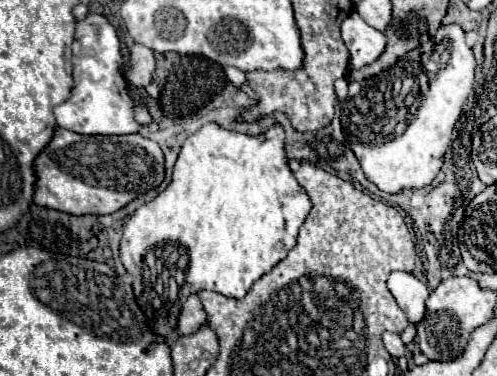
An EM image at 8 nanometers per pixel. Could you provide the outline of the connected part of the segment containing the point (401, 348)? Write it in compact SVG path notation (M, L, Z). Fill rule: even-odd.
M383 333L383 343L385 343L385 349L389 351L389 355L393 357L393 359L397 359L397 357L401 357L403 353L405 353L405 345L403 345L403 341L401 339L393 339L395 335L393 333Z

